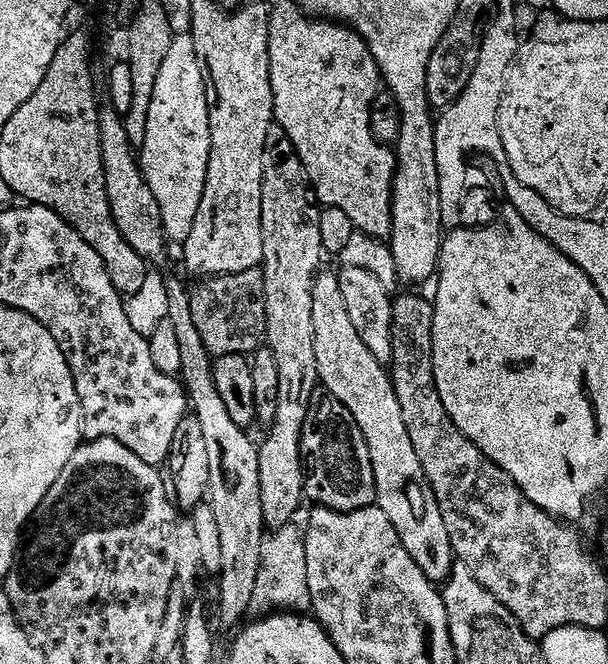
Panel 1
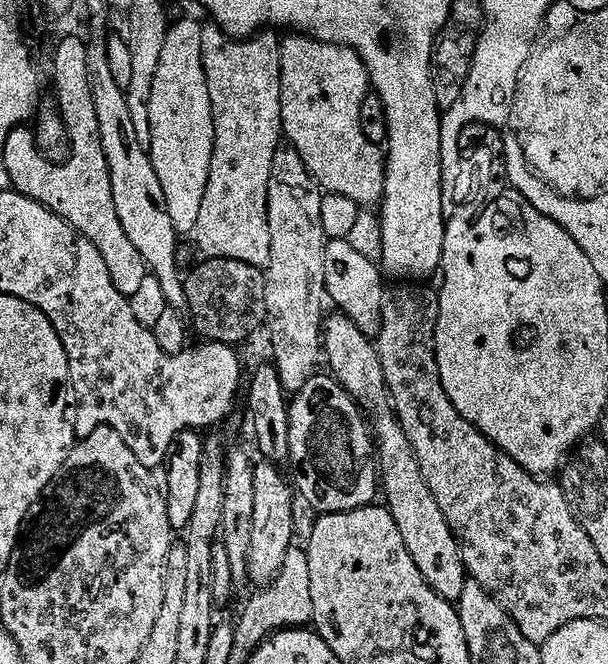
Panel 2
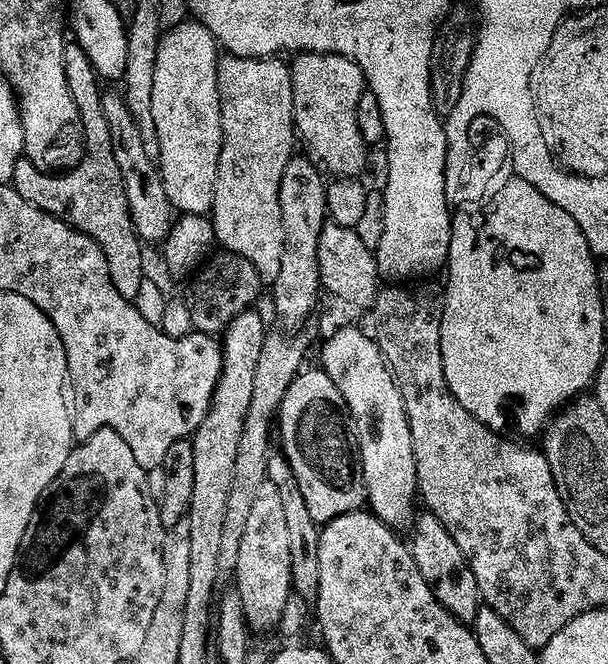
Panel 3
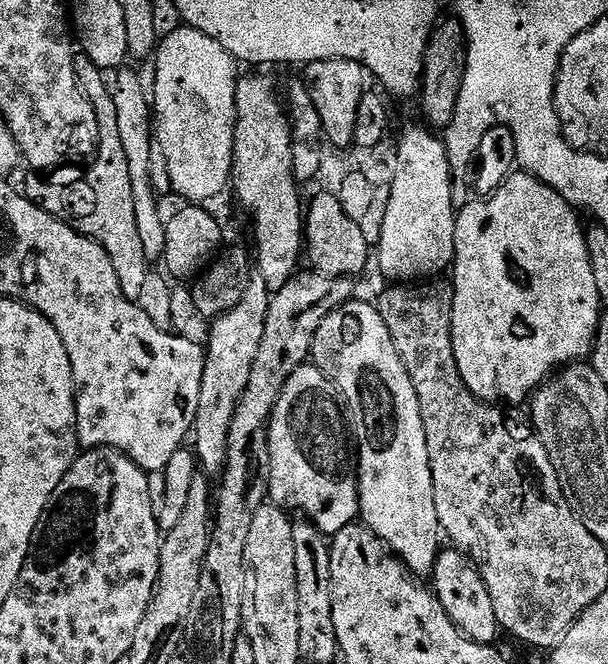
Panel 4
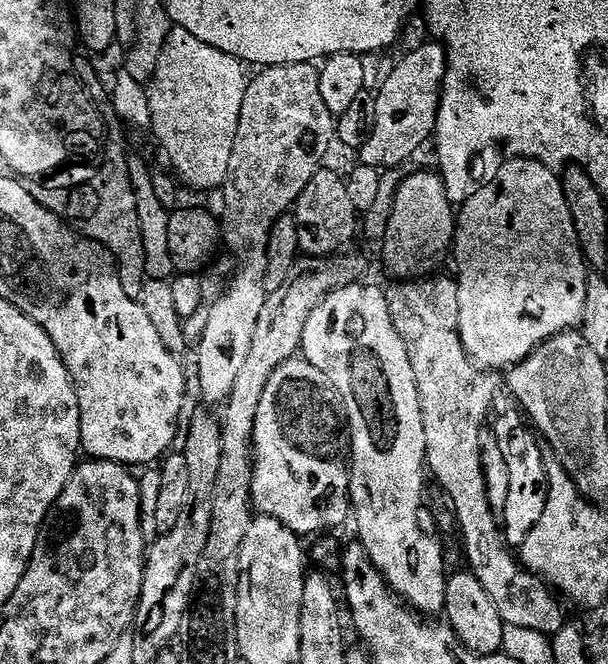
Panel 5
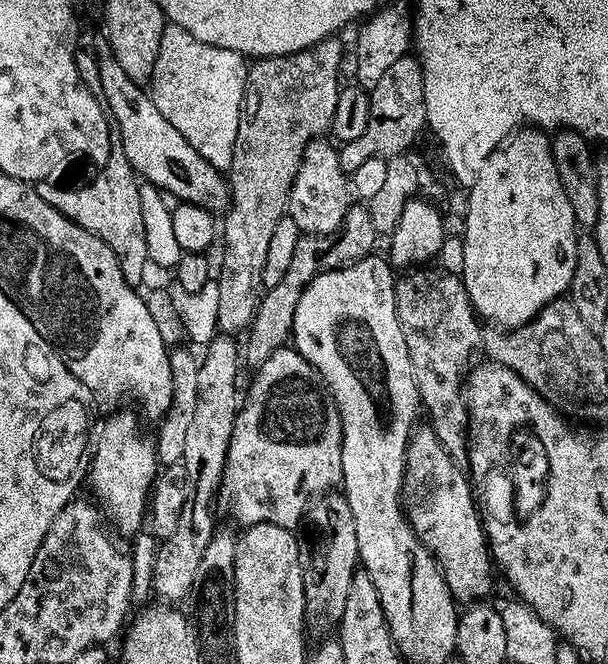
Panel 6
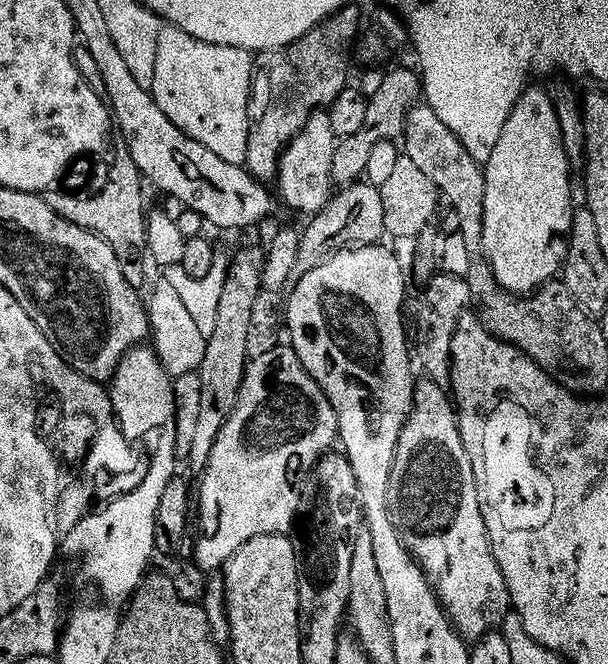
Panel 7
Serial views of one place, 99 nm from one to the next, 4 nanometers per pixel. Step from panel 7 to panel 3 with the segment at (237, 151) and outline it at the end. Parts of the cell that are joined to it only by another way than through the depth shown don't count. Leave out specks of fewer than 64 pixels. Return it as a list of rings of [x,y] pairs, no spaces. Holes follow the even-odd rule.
[[[185,22],[177,28],[167,29],[159,42],[154,73],[153,118],[154,125],[157,126],[158,141],[161,143],[161,156],[158,161],[160,177],[164,180],[166,194],[177,213],[207,217],[216,197],[218,164],[224,145],[220,105],[222,52],[210,30],[206,30],[206,26],[199,22]]]

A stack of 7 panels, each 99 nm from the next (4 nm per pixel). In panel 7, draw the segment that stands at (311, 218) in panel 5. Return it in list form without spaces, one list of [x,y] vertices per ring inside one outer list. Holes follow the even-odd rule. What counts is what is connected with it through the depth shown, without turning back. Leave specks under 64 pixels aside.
[[[321,110],[313,114],[310,122],[306,122],[304,129],[291,140],[287,150],[280,156],[279,199],[284,199],[294,211],[305,212],[305,217],[308,218],[327,207],[334,195],[332,171],[337,143],[327,111]]]

